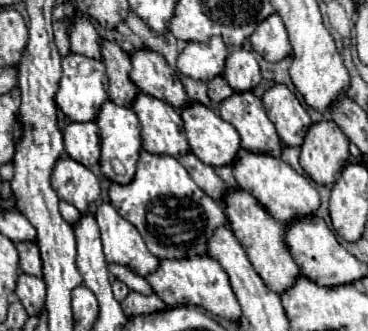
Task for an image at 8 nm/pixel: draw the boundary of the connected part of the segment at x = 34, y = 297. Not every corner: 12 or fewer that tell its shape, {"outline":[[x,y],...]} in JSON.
{"outline":[[30,274],[16,280],[16,296],[26,312],[44,308],[44,280]]}

